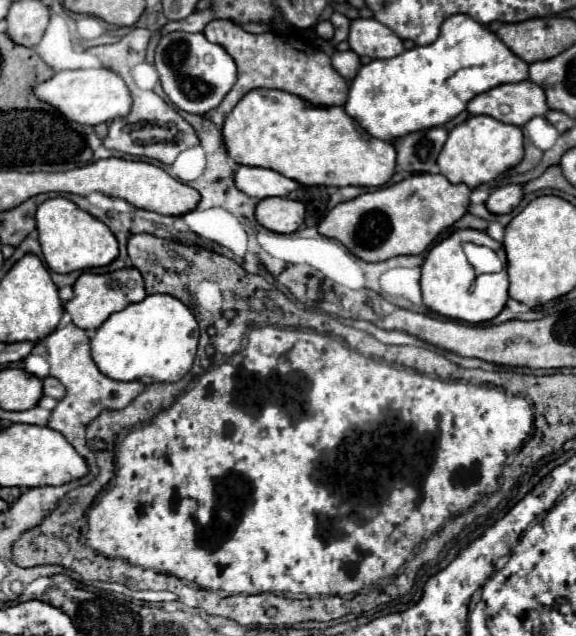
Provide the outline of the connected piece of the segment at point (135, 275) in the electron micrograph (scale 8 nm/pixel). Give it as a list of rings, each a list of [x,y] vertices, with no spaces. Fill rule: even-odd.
[[[122,268],[108,274],[92,274],[82,272],[80,278],[74,282],[74,298],[66,302],[64,310],[72,316],[72,322],[82,330],[96,330],[102,322],[108,320],[110,314],[124,310],[128,304],[142,302],[146,298],[142,274],[136,268]]]

